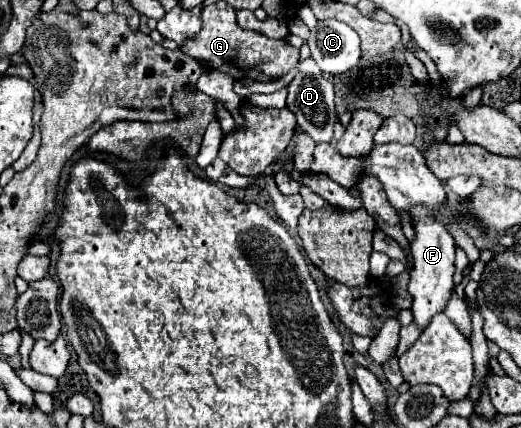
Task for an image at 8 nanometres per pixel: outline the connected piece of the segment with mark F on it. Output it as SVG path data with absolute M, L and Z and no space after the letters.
M414 208L412 218L414 218L416 240L410 244L410 254L412 254L410 284L408 284L408 294L412 296L412 308L410 310L414 314L412 322L418 328L426 328L436 314L444 312L444 308L452 296L456 244L454 244L454 238L450 236L450 232L434 222L434 218L430 216L430 210Z

